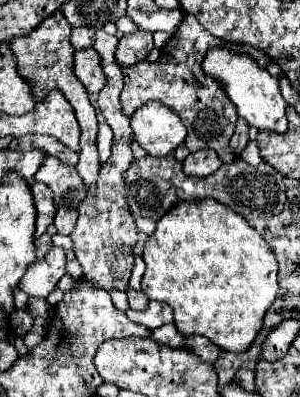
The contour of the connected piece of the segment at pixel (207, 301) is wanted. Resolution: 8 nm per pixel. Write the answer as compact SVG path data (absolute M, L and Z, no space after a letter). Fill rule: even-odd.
M217 200L181 202L173 206L157 222L153 236L149 236L143 260L147 270L141 280L141 288L147 298L165 302L173 308L173 322L183 336L205 336L221 350L245 352L263 328L263 316L277 296L279 266L269 244L243 216L235 214L229 206L223 206Z

